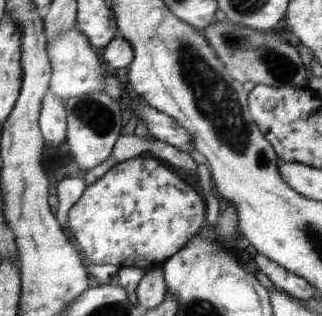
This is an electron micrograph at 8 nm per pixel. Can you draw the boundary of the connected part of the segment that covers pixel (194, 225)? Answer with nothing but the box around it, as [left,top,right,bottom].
[68,158,205,268]

